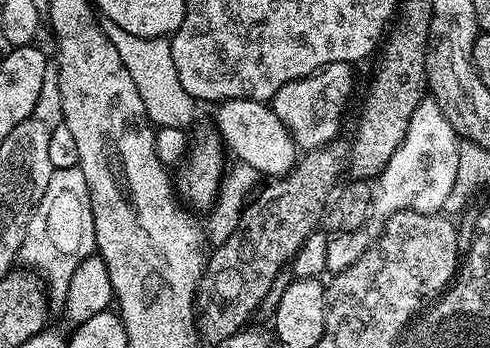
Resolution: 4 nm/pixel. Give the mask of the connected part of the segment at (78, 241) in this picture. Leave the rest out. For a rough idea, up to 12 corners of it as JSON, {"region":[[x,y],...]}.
{"region":[[80,167],[52,170],[19,256],[63,305],[96,252]]}

